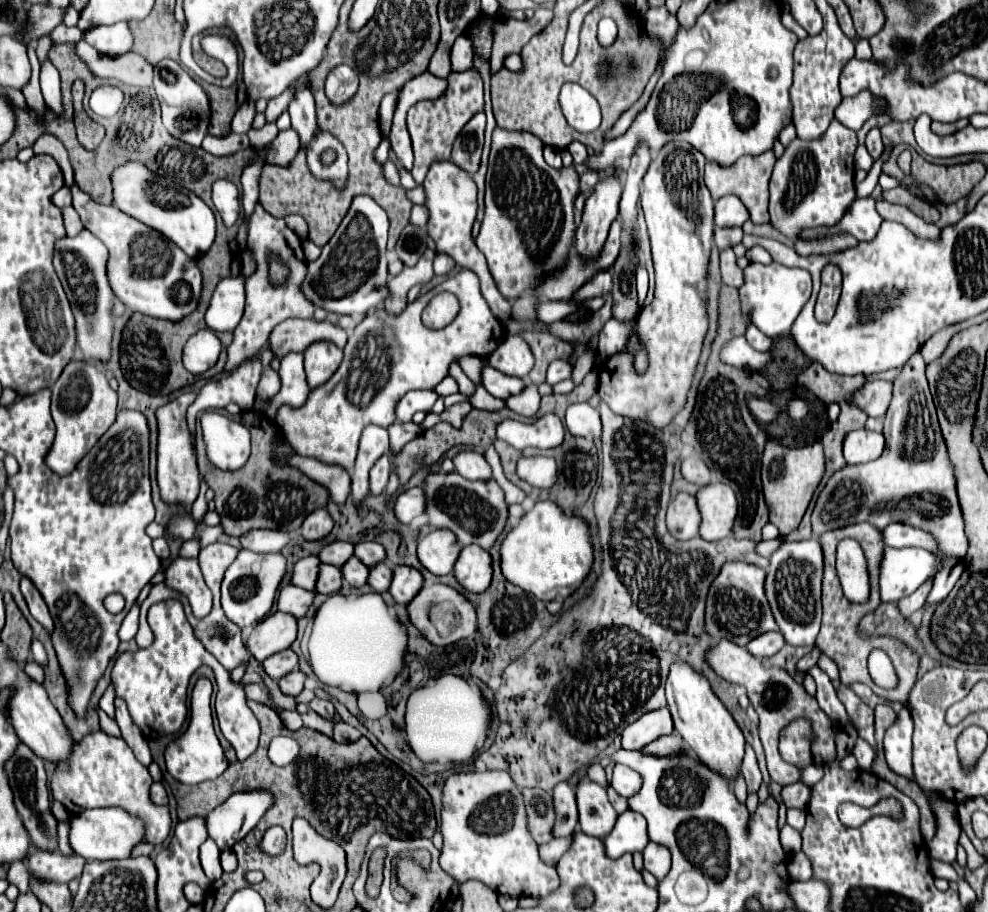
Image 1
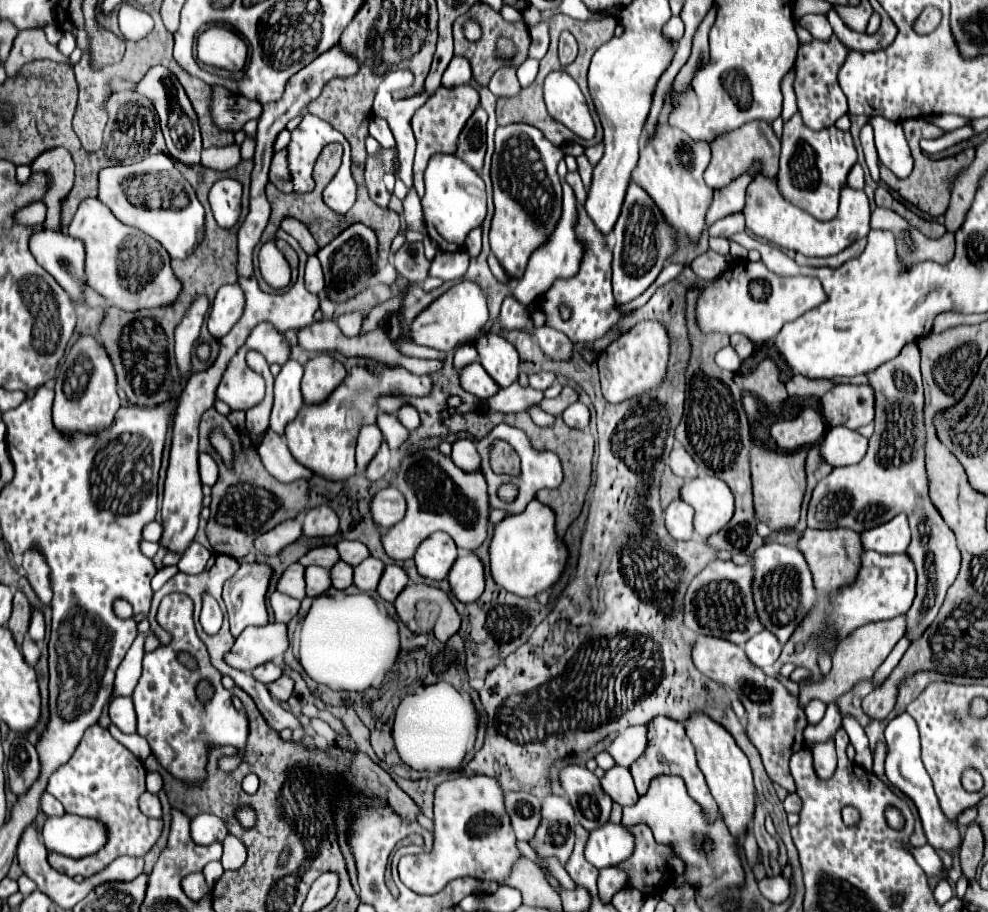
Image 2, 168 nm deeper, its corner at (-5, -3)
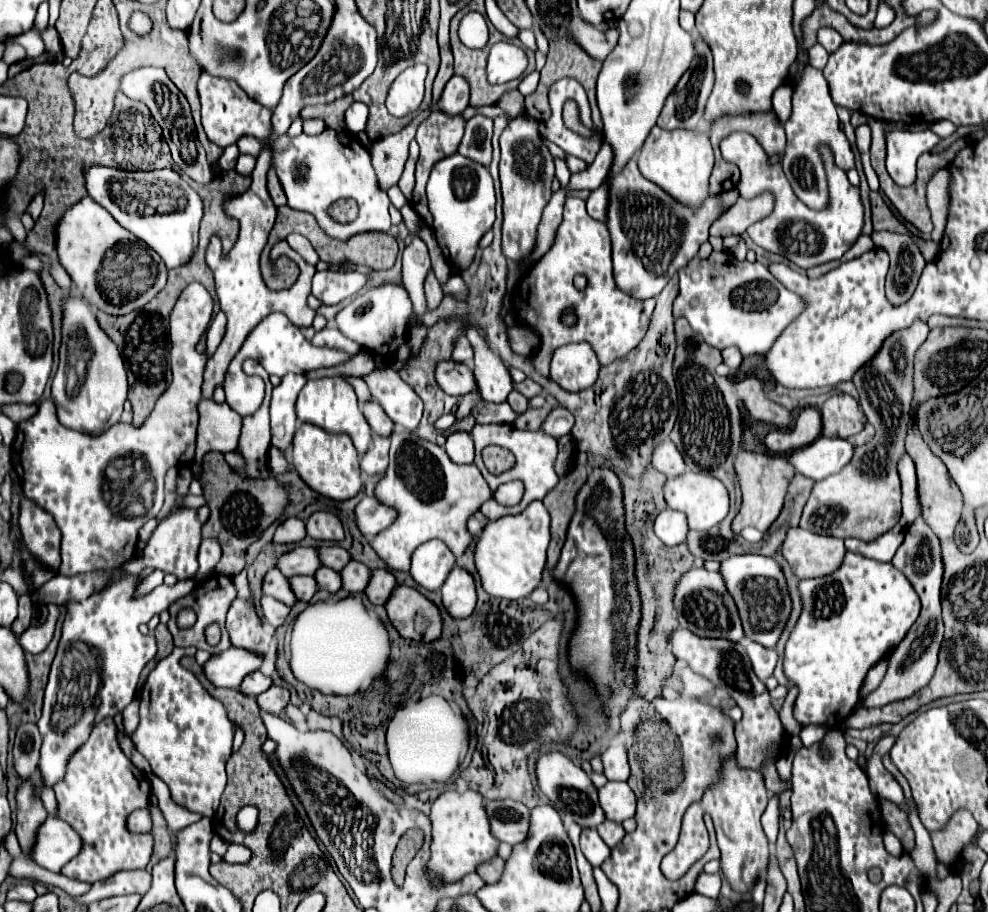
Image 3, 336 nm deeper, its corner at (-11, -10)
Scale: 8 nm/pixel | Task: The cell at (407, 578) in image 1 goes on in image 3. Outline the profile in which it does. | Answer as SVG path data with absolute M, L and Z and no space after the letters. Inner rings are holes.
M373 570L365 594L373 604L383 606L383 604L387 604L387 600L391 596L391 592L395 590L395 586L397 586L397 580L389 570Z

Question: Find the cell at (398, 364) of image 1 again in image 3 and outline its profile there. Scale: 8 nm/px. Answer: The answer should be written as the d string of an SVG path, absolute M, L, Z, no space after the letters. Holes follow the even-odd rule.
M309 422L301 424L293 438L293 468L311 490L331 500L343 502L361 490L359 458L349 434L331 434Z

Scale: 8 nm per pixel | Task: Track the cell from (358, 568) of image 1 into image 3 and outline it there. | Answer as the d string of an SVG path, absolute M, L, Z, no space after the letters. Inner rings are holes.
M327 566L319 568L319 572L315 574L315 580L317 580L319 588L325 588L325 590L329 590L331 594L339 592L339 590L341 590L341 586L343 586L343 582L341 582L341 574L339 574L337 570L331 570L331 568L327 568Z

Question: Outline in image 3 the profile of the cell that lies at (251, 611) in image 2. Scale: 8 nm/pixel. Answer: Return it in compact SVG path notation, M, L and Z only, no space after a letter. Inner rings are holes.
M253 596L249 598L235 598L231 602L229 614L227 614L227 624L225 624L231 644L239 648L249 648L259 654L269 652L271 636L263 630L261 618L257 616Z

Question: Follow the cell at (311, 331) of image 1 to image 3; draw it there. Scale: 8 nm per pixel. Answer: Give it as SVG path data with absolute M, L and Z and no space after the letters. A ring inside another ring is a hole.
M323 328L321 332L317 332L311 340L313 346L331 346L331 348L343 348L345 352L357 354L359 352L359 344L349 340L347 336L343 336L337 328Z

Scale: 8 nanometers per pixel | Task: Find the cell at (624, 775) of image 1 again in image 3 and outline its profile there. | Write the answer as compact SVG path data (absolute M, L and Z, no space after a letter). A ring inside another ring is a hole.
M607 782L603 788L599 788L599 802L607 820L623 822L635 816L637 796L625 782Z

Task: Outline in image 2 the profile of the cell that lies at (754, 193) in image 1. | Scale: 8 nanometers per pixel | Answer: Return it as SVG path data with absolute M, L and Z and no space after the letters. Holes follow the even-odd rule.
M751 121L741 125L741 129L733 129L733 133L721 133L721 137L715 137L711 143L713 159L705 171L705 183L711 189L723 189L735 177L745 173L753 161L761 161L763 175L775 177L779 171L779 147L779 139L775 137L771 125L765 121Z

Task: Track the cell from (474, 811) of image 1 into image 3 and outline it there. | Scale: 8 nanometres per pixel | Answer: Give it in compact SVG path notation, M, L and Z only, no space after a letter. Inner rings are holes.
M455 790L443 792L431 808L431 822L433 822L433 842L431 842L431 858L425 864L425 872L433 876L433 886L441 888L445 884L459 882L463 876L477 870L479 864L497 856L499 840L491 834L491 824L485 810L485 798L475 792L467 790L463 794Z

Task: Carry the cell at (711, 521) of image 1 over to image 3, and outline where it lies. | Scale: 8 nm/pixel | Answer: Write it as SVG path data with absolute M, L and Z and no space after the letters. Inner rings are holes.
M685 472L677 478L669 478L665 484L665 500L667 500L669 508L681 510L687 514L691 530L707 532L713 526L717 526L721 520L725 520L725 516L729 514L729 492L727 492L725 484L707 474Z

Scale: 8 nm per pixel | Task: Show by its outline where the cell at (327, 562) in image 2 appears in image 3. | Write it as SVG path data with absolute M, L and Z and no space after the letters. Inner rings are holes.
M295 548L289 554L281 556L277 560L277 568L287 576L299 576L299 574L309 574L313 576L321 568L321 558L315 548Z

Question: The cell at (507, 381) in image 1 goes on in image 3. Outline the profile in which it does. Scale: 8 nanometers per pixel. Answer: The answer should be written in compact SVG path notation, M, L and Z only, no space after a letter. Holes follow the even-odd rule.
M439 362L435 372L437 384L451 396L463 396L469 392L477 392L477 380L471 368L459 362Z

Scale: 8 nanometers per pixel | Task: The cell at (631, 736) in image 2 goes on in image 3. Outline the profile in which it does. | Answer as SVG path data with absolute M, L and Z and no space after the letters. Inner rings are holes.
M623 742L609 746L601 754L601 760L605 766L607 780L627 780L629 778L631 768L629 768L629 758L627 758L627 746Z

